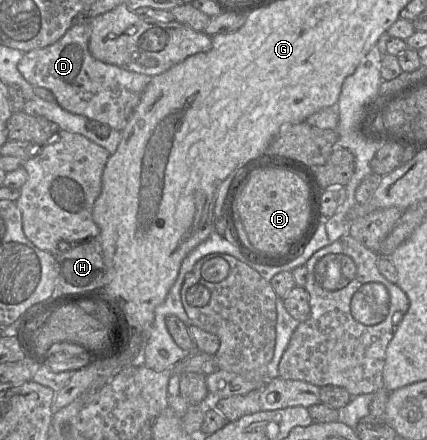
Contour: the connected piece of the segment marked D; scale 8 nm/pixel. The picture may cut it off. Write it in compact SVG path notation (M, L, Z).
M90 23L73 24L54 44L24 53L17 68L27 82L50 90L66 111L122 131L152 77L96 60L89 51Z

